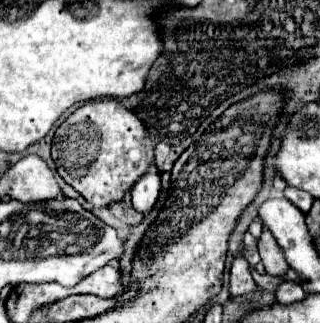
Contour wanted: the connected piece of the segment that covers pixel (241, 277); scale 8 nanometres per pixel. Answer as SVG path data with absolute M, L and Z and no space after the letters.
M242 253L234 257L232 269L230 269L230 295L244 295L256 291L256 283L250 275L250 265Z

